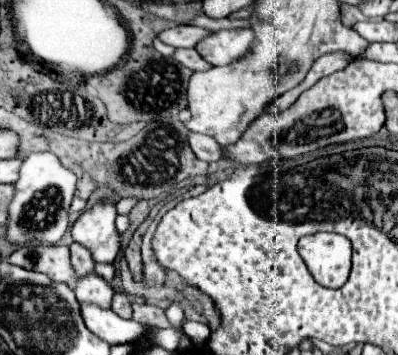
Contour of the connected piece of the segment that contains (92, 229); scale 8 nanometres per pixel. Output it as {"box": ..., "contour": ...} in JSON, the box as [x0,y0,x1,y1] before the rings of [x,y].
{"box":[72,203,120,263],"contour":[[[100,203],[84,211],[72,227],[72,239],[92,253],[94,263],[114,263],[120,251],[120,235],[114,219],[114,203]]]}

